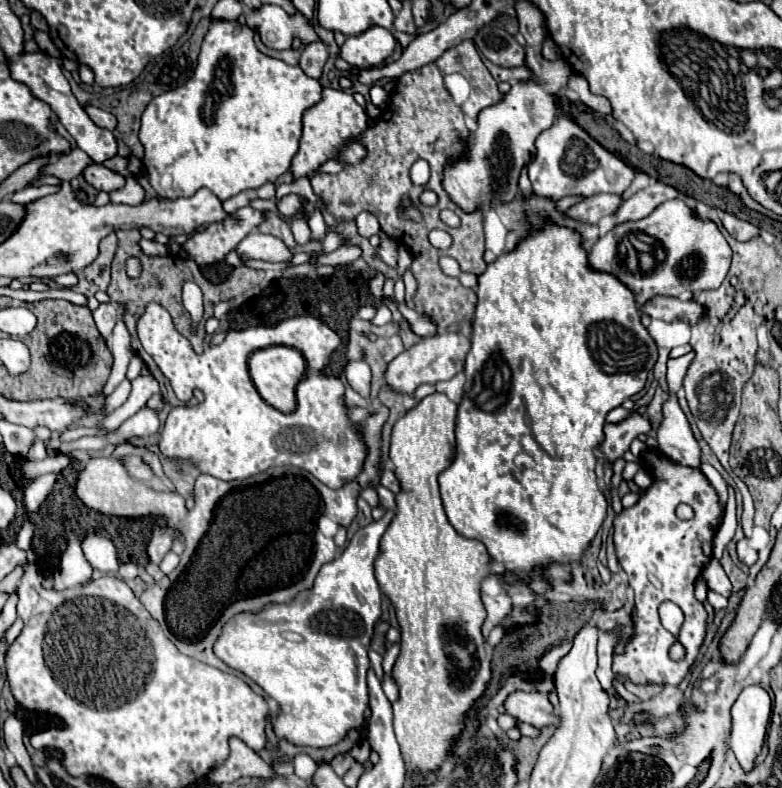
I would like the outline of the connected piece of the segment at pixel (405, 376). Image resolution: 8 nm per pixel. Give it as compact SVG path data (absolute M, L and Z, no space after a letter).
M447 331L447 333L435 333L433 337L423 337L417 345L403 351L389 363L385 381L395 391L401 393L413 393L423 383L449 381L453 375L463 371L467 353L469 353L469 337L465 337L461 331Z

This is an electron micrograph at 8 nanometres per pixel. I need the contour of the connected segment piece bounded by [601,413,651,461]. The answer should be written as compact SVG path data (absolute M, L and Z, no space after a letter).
M633 413L633 417L625 419L619 425L607 423L605 425L605 441L601 443L601 451L603 451L605 459L615 461L615 459L623 457L623 453L629 449L631 441L635 437L639 437L641 433L647 435L649 431L651 431L651 423L639 413Z

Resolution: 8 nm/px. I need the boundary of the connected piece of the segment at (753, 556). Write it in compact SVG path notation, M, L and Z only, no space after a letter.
M741 539L737 543L737 557L739 557L741 563L745 563L747 567L751 567L757 561L757 551L749 547L749 541L747 539Z

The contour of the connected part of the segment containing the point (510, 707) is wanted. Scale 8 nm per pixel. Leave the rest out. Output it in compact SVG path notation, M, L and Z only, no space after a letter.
M515 691L515 693L507 695L503 705L509 715L513 715L519 721L529 723L533 727L557 725L557 713L555 713L553 705L549 703L547 695L543 695L543 693Z

